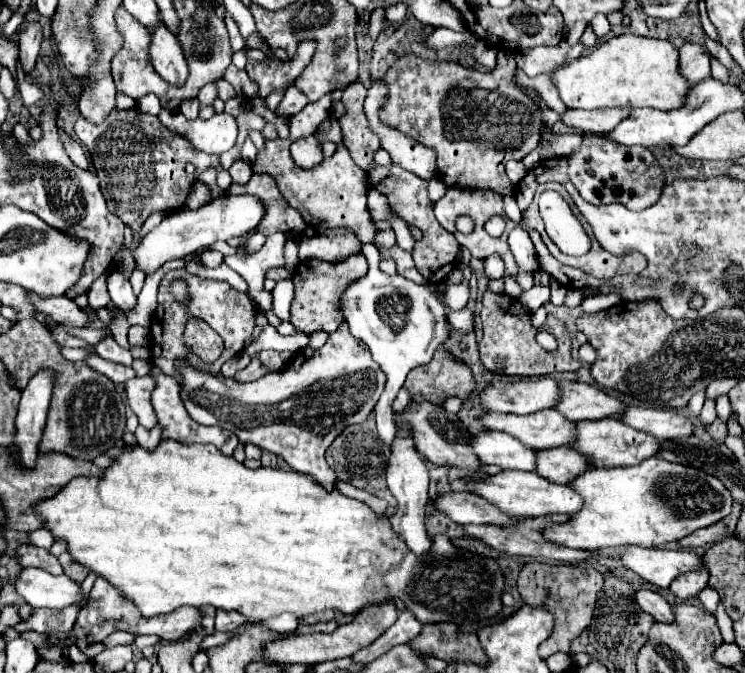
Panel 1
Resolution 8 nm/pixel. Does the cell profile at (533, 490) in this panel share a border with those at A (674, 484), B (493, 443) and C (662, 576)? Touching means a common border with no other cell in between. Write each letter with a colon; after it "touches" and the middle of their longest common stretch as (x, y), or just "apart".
A: touches (581, 496)
B: touches (519, 470)
C: apart

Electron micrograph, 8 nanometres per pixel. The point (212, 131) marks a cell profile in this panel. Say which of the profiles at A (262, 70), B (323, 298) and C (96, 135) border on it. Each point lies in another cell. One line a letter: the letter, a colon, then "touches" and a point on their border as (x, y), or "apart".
A: apart
B: apart
C: touches (184, 138)

